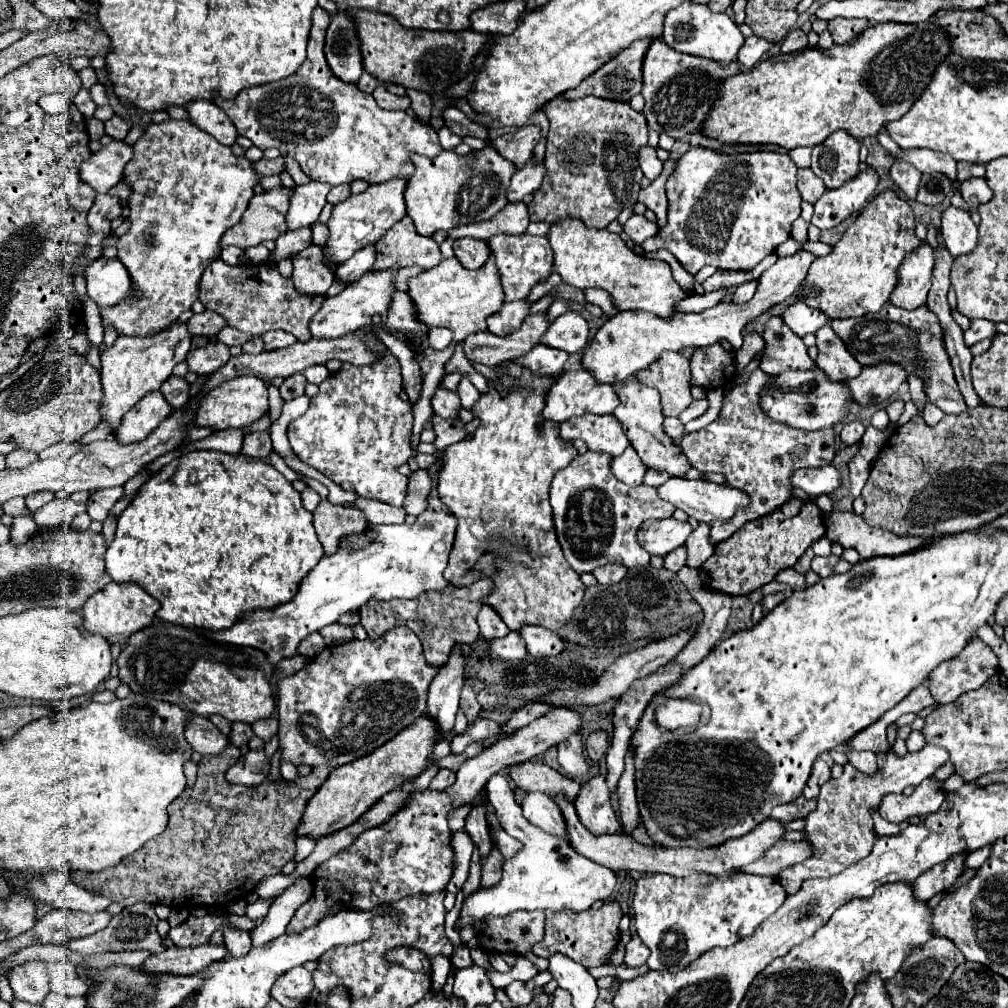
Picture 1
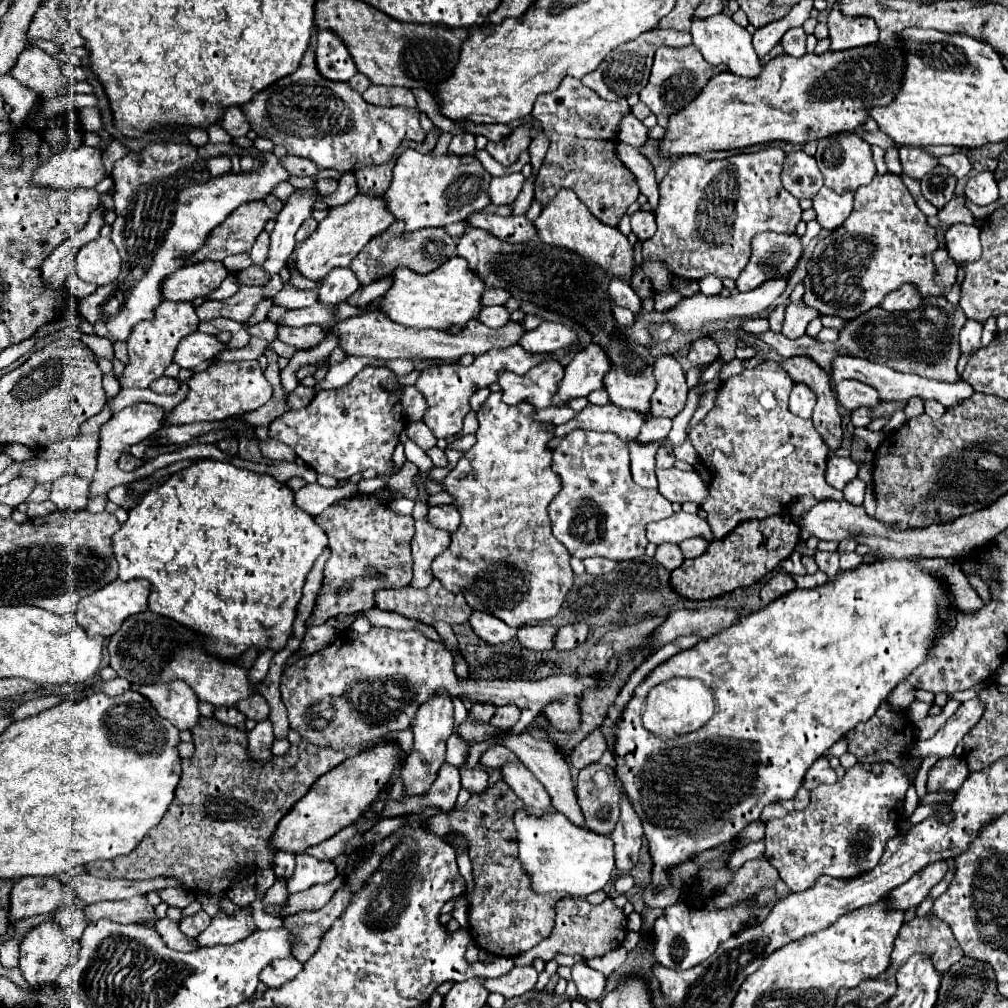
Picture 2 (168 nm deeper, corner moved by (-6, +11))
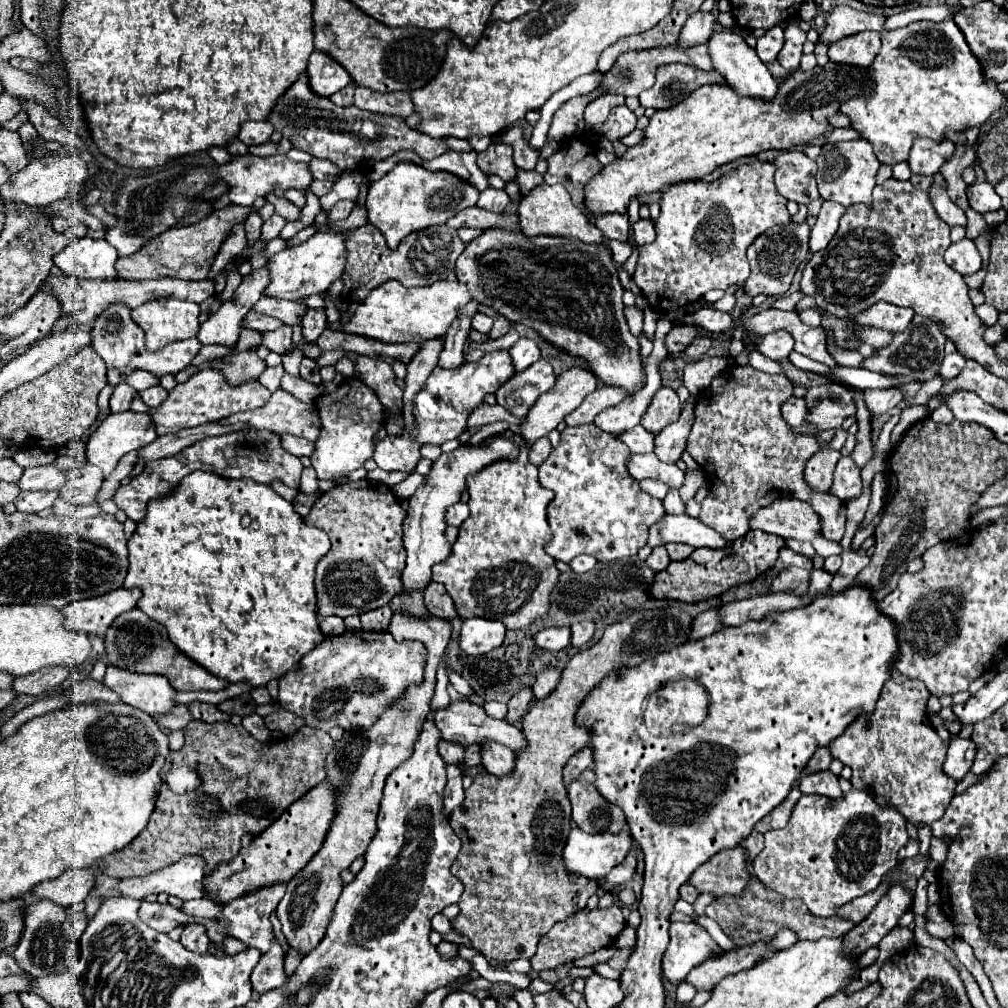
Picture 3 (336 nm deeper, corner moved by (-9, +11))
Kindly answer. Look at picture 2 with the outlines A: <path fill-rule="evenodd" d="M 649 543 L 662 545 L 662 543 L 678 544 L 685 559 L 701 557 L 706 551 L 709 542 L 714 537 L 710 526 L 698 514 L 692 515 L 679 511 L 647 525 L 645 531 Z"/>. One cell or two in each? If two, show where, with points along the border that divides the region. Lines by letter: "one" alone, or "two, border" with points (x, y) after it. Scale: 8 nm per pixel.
A: two, border (708, 542), (700, 536), (694, 536), (685, 538), (678, 544)

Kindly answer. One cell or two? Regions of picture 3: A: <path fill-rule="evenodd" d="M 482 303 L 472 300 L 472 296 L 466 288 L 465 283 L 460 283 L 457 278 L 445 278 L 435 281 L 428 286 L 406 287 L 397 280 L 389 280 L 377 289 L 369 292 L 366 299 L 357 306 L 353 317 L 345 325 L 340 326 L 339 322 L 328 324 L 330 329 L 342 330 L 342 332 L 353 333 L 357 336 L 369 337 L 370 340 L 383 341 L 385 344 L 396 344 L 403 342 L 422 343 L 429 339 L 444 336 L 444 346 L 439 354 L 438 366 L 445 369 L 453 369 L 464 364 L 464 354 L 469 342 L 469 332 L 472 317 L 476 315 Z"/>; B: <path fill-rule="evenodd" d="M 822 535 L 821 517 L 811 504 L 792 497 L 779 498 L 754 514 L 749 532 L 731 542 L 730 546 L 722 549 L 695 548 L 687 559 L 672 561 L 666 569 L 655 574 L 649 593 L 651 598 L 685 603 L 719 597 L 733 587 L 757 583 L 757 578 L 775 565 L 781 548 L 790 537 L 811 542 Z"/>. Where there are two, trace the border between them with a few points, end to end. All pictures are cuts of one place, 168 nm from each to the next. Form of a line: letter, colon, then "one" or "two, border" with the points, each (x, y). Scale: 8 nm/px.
A: two, border (472, 300), (456, 315), (444, 335)
B: two, border (750, 529), (765, 530), (773, 535), (783, 536), (786, 539)

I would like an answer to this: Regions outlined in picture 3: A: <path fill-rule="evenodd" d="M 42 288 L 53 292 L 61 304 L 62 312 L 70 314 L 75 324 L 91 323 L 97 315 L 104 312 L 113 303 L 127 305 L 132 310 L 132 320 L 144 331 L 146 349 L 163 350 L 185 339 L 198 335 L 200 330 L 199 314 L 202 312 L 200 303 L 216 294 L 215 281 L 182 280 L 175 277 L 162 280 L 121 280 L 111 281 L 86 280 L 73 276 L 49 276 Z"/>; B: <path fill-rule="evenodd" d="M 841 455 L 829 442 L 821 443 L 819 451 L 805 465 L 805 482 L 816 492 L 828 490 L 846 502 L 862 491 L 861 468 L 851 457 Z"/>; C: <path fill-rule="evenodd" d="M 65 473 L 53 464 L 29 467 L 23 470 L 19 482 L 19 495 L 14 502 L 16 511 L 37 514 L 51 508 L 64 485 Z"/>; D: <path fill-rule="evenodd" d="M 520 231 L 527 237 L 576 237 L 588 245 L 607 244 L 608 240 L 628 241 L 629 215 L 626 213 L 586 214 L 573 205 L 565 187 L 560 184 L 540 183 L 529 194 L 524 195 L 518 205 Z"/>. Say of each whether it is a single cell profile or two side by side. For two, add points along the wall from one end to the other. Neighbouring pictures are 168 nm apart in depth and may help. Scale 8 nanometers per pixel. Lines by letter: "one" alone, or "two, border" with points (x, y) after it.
A: two, border (198, 304), (189, 300), (161, 297), (148, 300), (131, 309)
B: two, border (841, 456), (834, 466), (833, 480), (828, 490)
C: two, border (58, 491), (26, 490), (20, 492)
D: two, border (588, 214), (587, 217), (604, 234), (607, 240)

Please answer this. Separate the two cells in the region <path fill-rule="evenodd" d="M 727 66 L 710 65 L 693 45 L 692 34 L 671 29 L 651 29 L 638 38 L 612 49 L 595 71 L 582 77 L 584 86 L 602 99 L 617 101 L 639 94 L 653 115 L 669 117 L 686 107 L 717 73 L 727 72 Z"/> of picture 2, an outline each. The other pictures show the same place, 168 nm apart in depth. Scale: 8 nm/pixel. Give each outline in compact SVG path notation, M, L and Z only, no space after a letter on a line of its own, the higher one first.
M656 28L648 30L639 35L638 38L612 49L612 52L604 58L602 64L598 65L595 71L584 75L581 81L584 86L592 89L602 99L607 99L610 102L622 98L627 99L627 97L634 95L634 93L639 94L639 91L647 85L649 73L658 48L663 46L682 48L688 45L693 45L692 34L689 32Z
M695 45L682 48L663 46L655 53L647 85L639 91L639 99L650 108L653 115L665 115L670 118L674 113L678 113L679 109L690 104L704 85L710 82L711 77L727 71L727 66L724 64L715 66L707 63Z

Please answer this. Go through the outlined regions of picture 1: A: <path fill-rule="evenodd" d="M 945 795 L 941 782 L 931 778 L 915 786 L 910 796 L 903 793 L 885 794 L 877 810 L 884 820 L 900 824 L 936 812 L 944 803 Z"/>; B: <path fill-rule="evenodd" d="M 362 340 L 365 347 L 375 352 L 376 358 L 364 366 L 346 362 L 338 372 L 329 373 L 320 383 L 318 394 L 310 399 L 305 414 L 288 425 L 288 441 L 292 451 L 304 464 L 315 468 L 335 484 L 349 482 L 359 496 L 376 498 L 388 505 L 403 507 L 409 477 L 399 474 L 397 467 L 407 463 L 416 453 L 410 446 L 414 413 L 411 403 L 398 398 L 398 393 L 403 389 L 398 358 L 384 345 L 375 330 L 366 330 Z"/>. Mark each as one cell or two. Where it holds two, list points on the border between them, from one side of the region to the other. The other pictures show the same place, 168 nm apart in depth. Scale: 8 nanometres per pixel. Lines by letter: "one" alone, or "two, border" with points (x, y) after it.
A: one
B: one

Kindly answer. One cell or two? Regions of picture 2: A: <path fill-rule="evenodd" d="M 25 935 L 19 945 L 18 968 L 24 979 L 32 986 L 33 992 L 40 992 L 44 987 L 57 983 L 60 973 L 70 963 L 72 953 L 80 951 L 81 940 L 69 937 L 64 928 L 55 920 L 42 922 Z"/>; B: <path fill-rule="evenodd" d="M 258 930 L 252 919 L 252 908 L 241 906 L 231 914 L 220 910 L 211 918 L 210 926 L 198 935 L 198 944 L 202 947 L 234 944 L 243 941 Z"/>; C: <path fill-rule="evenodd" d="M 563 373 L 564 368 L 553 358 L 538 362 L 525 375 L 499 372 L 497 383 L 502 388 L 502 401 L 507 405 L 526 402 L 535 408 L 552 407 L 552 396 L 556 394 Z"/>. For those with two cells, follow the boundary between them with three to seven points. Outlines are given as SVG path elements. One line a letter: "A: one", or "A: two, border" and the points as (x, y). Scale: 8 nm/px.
A: one
B: one
C: one

